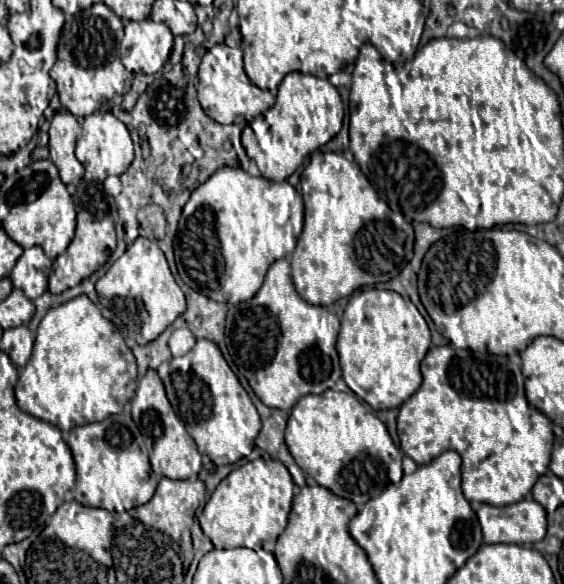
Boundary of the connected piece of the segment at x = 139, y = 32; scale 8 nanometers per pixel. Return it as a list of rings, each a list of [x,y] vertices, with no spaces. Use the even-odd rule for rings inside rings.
[[[153,19],[127,21],[121,41],[121,61],[131,73],[153,75],[163,69],[173,47],[171,29]]]

